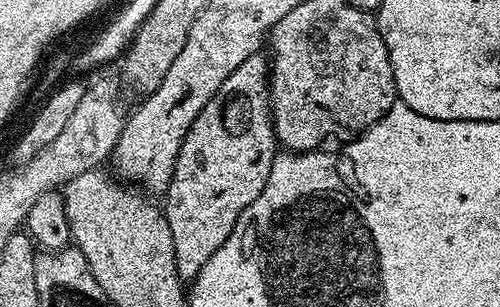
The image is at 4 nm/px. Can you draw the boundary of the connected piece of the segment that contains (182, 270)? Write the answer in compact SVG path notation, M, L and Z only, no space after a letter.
M257 53L246 57L246 61L242 61L242 65L238 65L238 69L234 69L234 73L222 81L222 89L218 89L218 93L206 101L206 109L194 117L194 125L190 125L182 141L182 149L178 153L178 161L166 192L168 200L162 203L170 233L174 237L176 268L181 280L195 279L202 265L206 265L206 261L210 261L210 257L214 257L214 253L224 244L226 237L230 237L238 217L251 205L254 197L262 193L270 177L270 169L278 154L278 144L272 124L272 104L268 101L270 63L262 56Z

